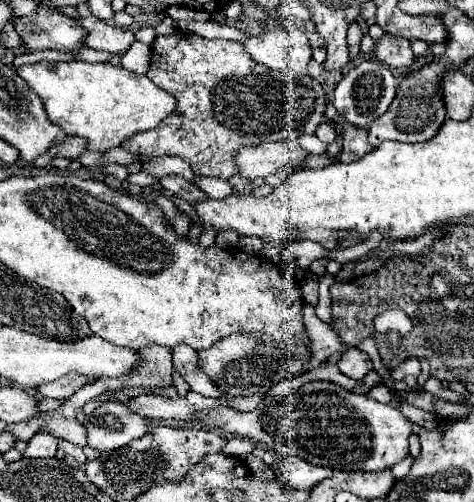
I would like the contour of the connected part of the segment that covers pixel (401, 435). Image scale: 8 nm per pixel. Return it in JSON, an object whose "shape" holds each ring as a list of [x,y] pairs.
{"shape":[[[307,382],[297,392],[289,396],[269,396],[259,402],[259,406],[251,412],[237,412],[231,408],[211,408],[209,412],[201,412],[197,416],[199,424],[207,430],[221,430],[231,436],[241,436],[251,442],[257,442],[285,458],[297,456],[311,464],[325,466],[331,470],[341,472],[381,472],[393,468],[399,460],[409,454],[409,436],[411,436],[411,422],[391,404],[379,404],[365,394],[353,394],[333,382]]]}

